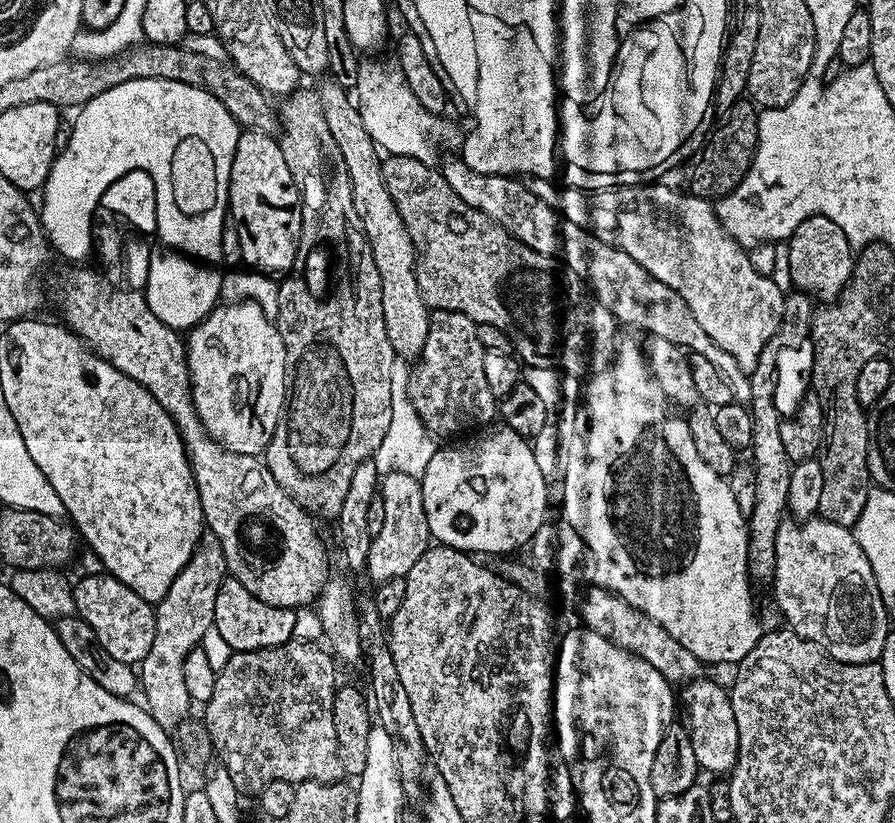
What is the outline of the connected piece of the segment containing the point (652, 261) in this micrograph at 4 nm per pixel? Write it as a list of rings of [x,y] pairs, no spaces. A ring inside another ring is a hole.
[[[551,179],[527,181],[527,188],[542,202],[555,208],[565,220],[574,222],[578,227],[585,228],[587,232],[593,232],[602,242],[610,246],[620,248],[634,262],[638,262],[658,282],[670,286],[690,306],[690,314],[698,318],[702,330],[710,334],[712,341],[742,370],[751,374],[758,366],[758,358],[770,342],[770,338],[780,328],[780,322],[784,319],[785,289],[780,289],[775,284],[773,277],[763,276],[751,265],[749,253],[721,226],[716,216],[713,205],[701,197],[689,194],[687,191],[675,192],[664,184],[634,184],[631,186],[609,186],[607,188],[592,188],[581,190],[576,188],[555,188]],[[668,236],[676,236],[668,244]]]

